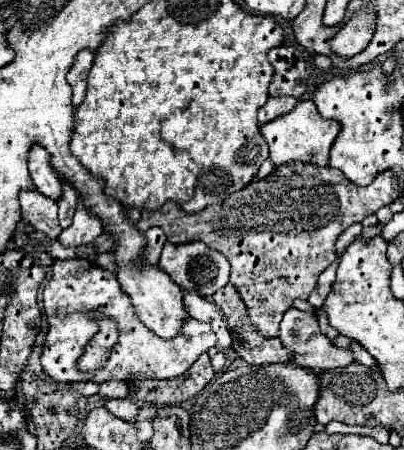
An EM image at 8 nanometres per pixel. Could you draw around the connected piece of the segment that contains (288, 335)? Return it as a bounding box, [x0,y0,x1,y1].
[278,308,354,370]

